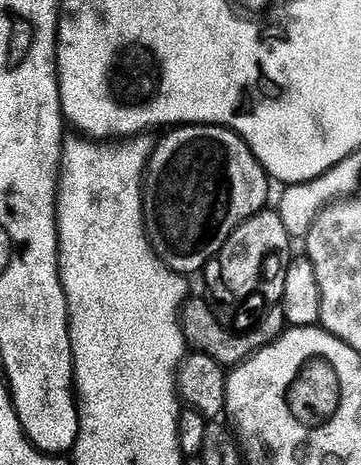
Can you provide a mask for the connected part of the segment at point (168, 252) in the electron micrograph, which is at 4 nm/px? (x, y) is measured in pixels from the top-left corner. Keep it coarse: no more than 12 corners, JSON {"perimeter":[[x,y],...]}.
{"perimeter":[[185,124],[143,180],[153,249],[204,271],[266,209],[271,179],[233,130]]}

